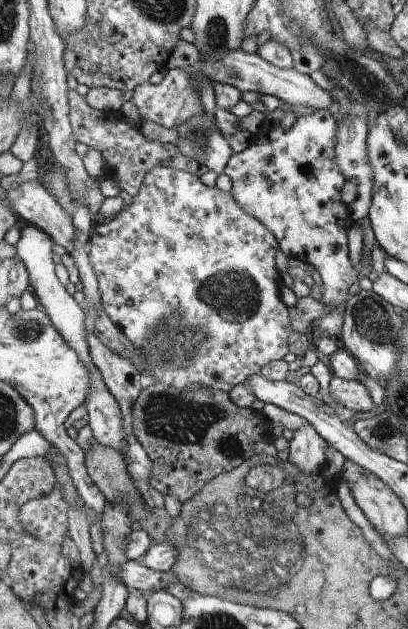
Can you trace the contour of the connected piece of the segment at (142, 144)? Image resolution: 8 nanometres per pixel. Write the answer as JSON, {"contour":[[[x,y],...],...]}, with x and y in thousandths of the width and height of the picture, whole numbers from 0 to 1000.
{"contour":[[[172,143],[172,194],[189,223],[216,235],[240,238],[257,259],[262,278],[287,283],[292,299],[331,315],[348,299],[358,280],[390,266],[414,266],[483,278],[500,270],[485,254],[449,245],[434,229],[360,223],[341,203],[311,197],[306,191],[272,191],[272,184],[248,184],[248,175],[223,169],[216,151],[199,151],[189,143]]]}

